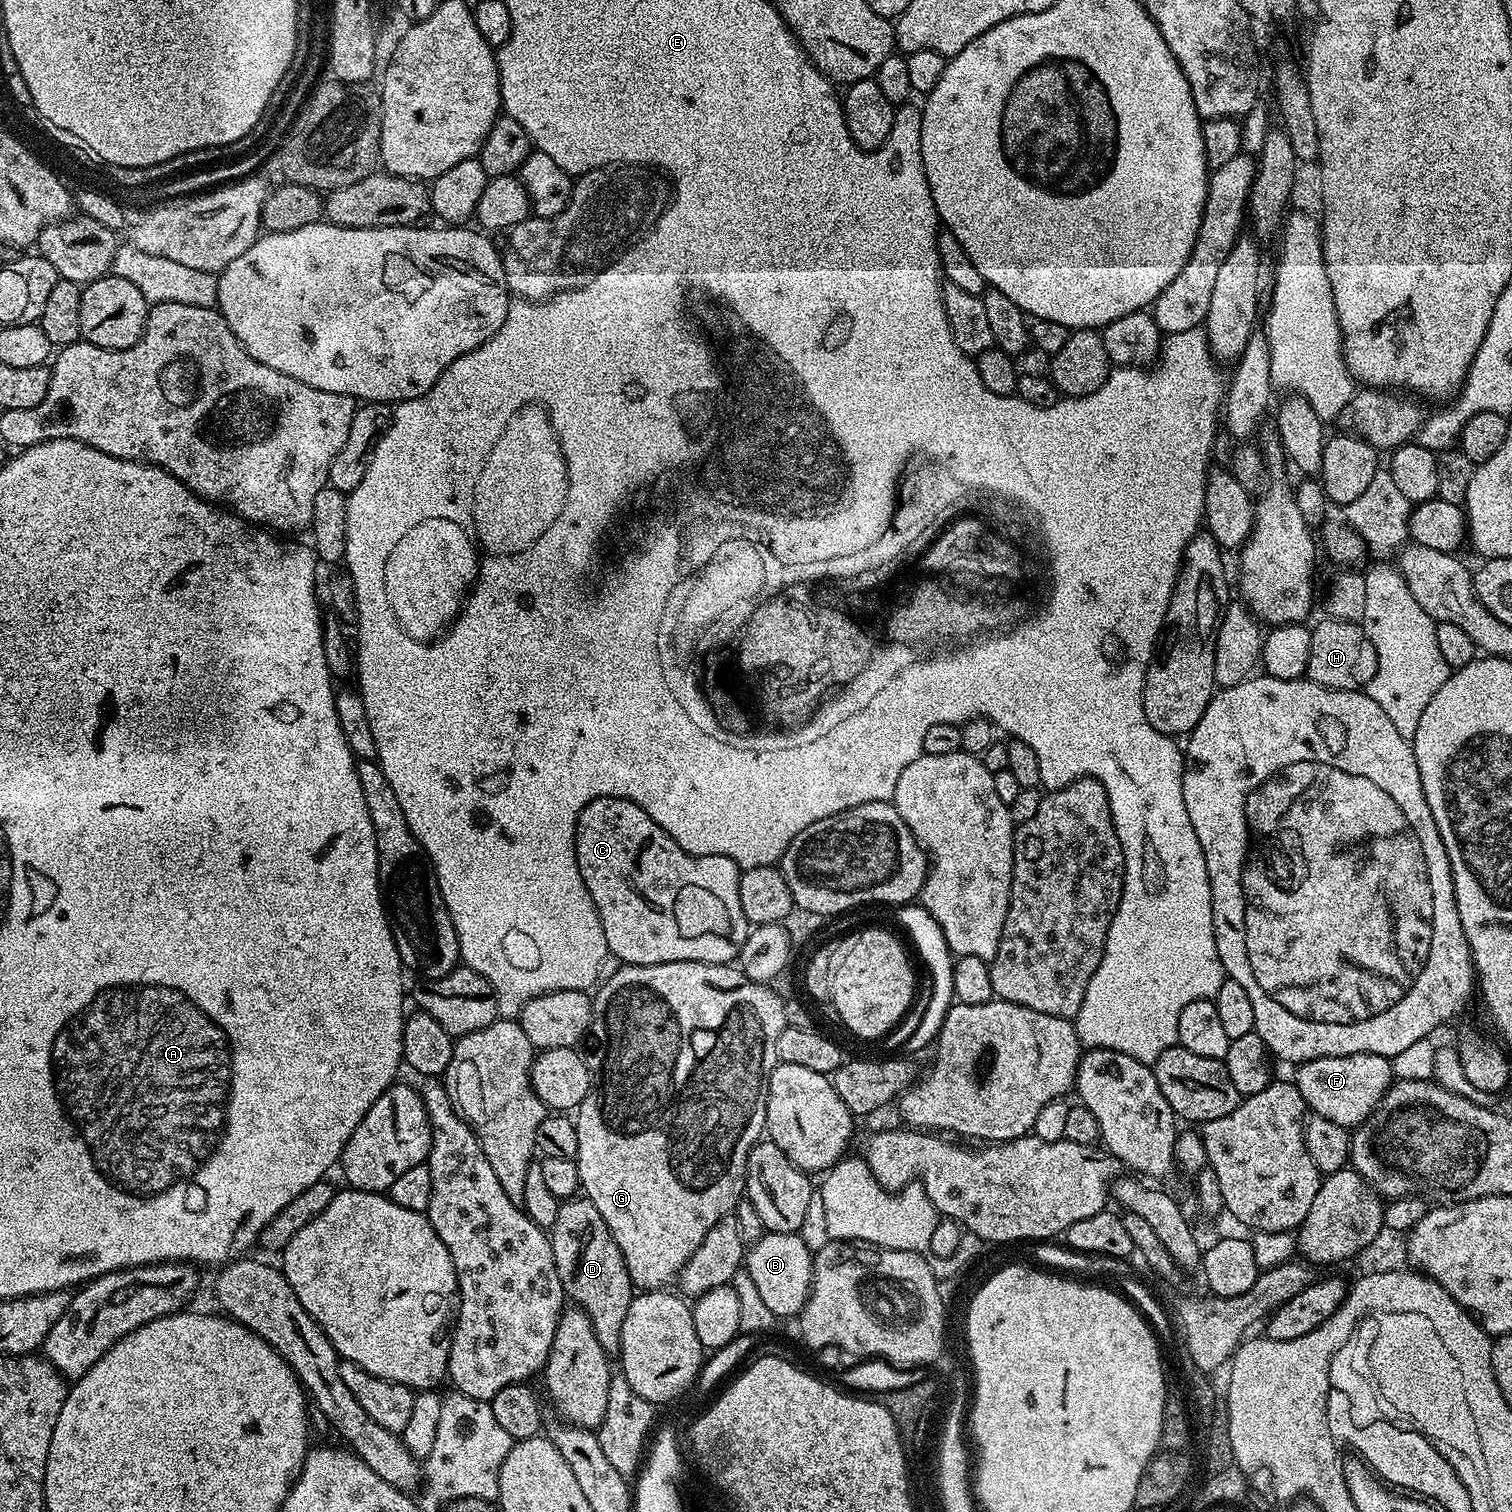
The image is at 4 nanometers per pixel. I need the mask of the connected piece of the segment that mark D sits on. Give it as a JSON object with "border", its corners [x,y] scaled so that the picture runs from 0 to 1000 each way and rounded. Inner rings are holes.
{"border":[[[376,792],[369,800],[369,806],[364,813],[366,837],[373,851],[373,856],[380,864],[384,865],[396,882],[396,888],[403,896],[409,895],[411,874],[419,856],[418,846],[414,840],[411,827],[406,821],[401,806],[396,803],[396,798],[388,792]]]}

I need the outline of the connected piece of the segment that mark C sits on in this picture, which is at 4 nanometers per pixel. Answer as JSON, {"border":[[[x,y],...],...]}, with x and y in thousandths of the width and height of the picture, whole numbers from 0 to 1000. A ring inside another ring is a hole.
{"border":[[[396,526],[388,532],[381,544],[381,569],[385,583],[388,583],[388,589],[390,589],[390,594],[396,602],[402,629],[413,638],[440,638],[452,635],[461,635],[465,638],[484,638],[489,633],[489,626],[493,623],[496,616],[493,604],[491,604],[491,594],[488,594],[491,575],[479,566],[460,566],[451,562],[451,560],[448,560],[448,557],[446,557],[446,554],[443,554],[443,552],[440,552],[440,549],[438,549],[438,546],[435,546],[435,544],[433,544],[427,536],[425,536],[425,533],[405,526]]]}

